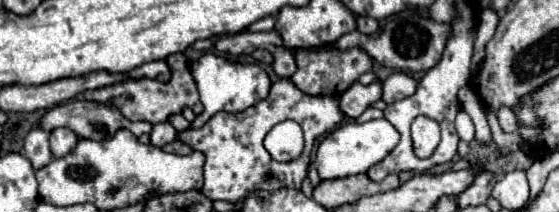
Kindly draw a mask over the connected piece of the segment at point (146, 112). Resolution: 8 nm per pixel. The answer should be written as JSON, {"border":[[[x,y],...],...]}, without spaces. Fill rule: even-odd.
{"border":[[[172,54],[166,58],[170,70],[172,70],[172,78],[168,84],[162,84],[158,80],[126,80],[114,86],[104,86],[98,90],[88,90],[84,92],[86,100],[94,100],[94,102],[104,102],[104,104],[114,104],[116,108],[120,108],[120,112],[128,118],[128,120],[146,120],[150,124],[158,124],[158,122],[166,122],[168,116],[172,114],[180,114],[182,108],[190,108],[194,114],[200,114],[204,110],[204,106],[200,104],[198,98],[198,90],[196,90],[196,82],[190,74],[188,62],[184,58],[184,54]]]}

